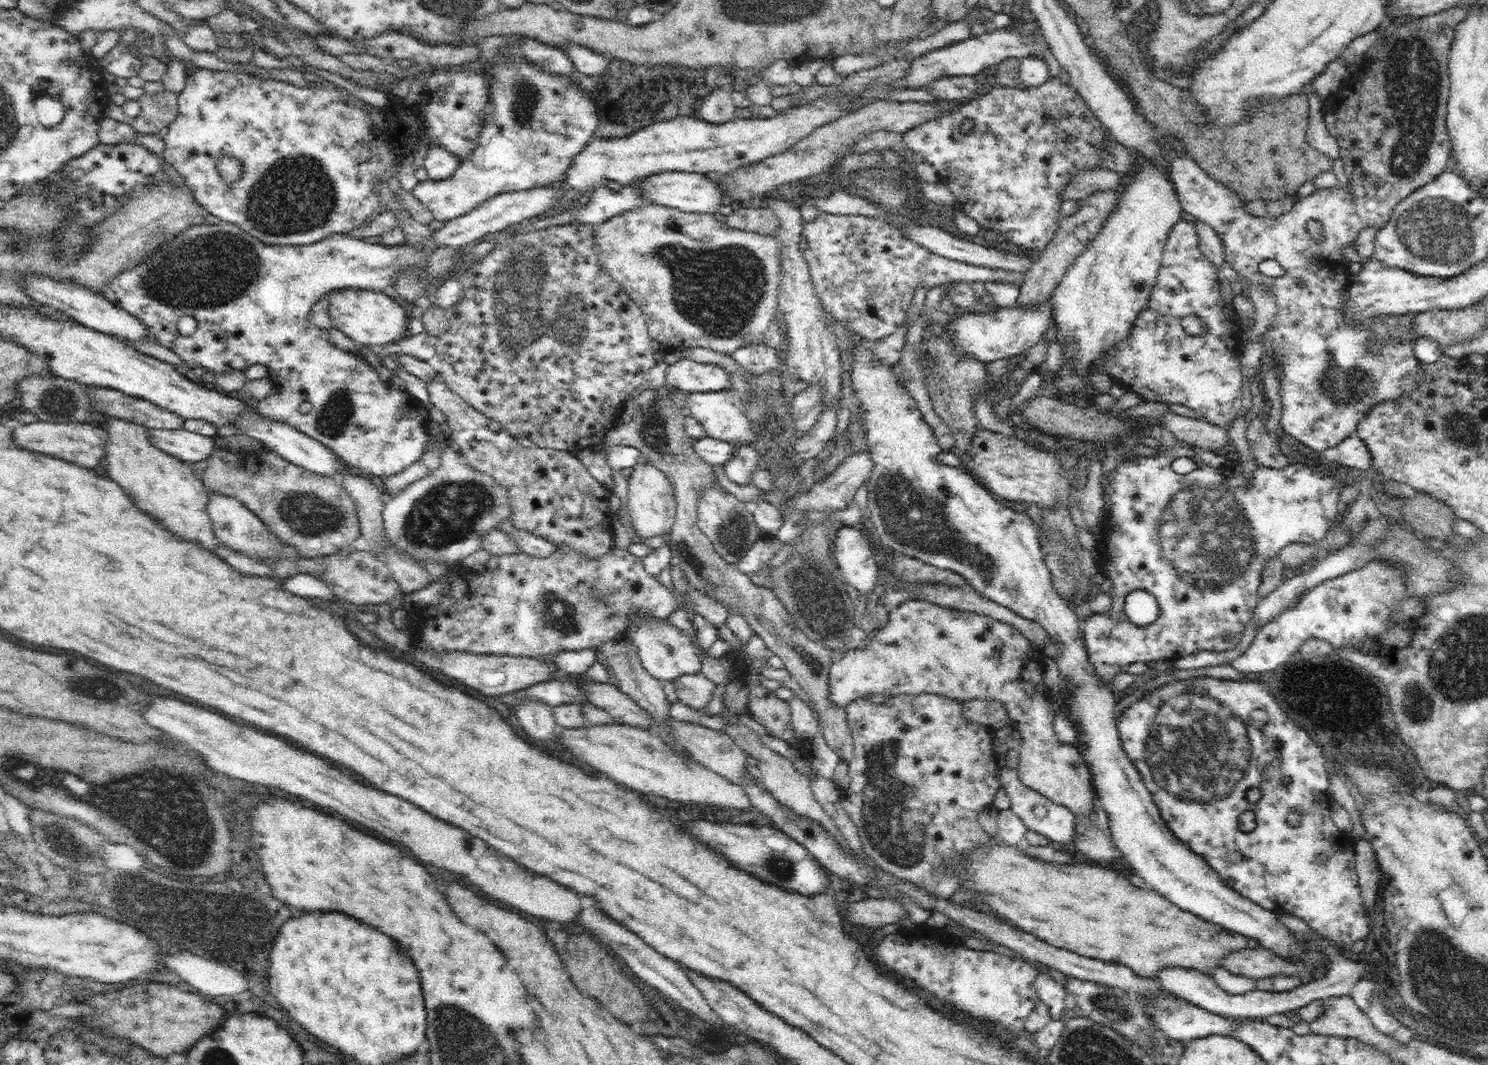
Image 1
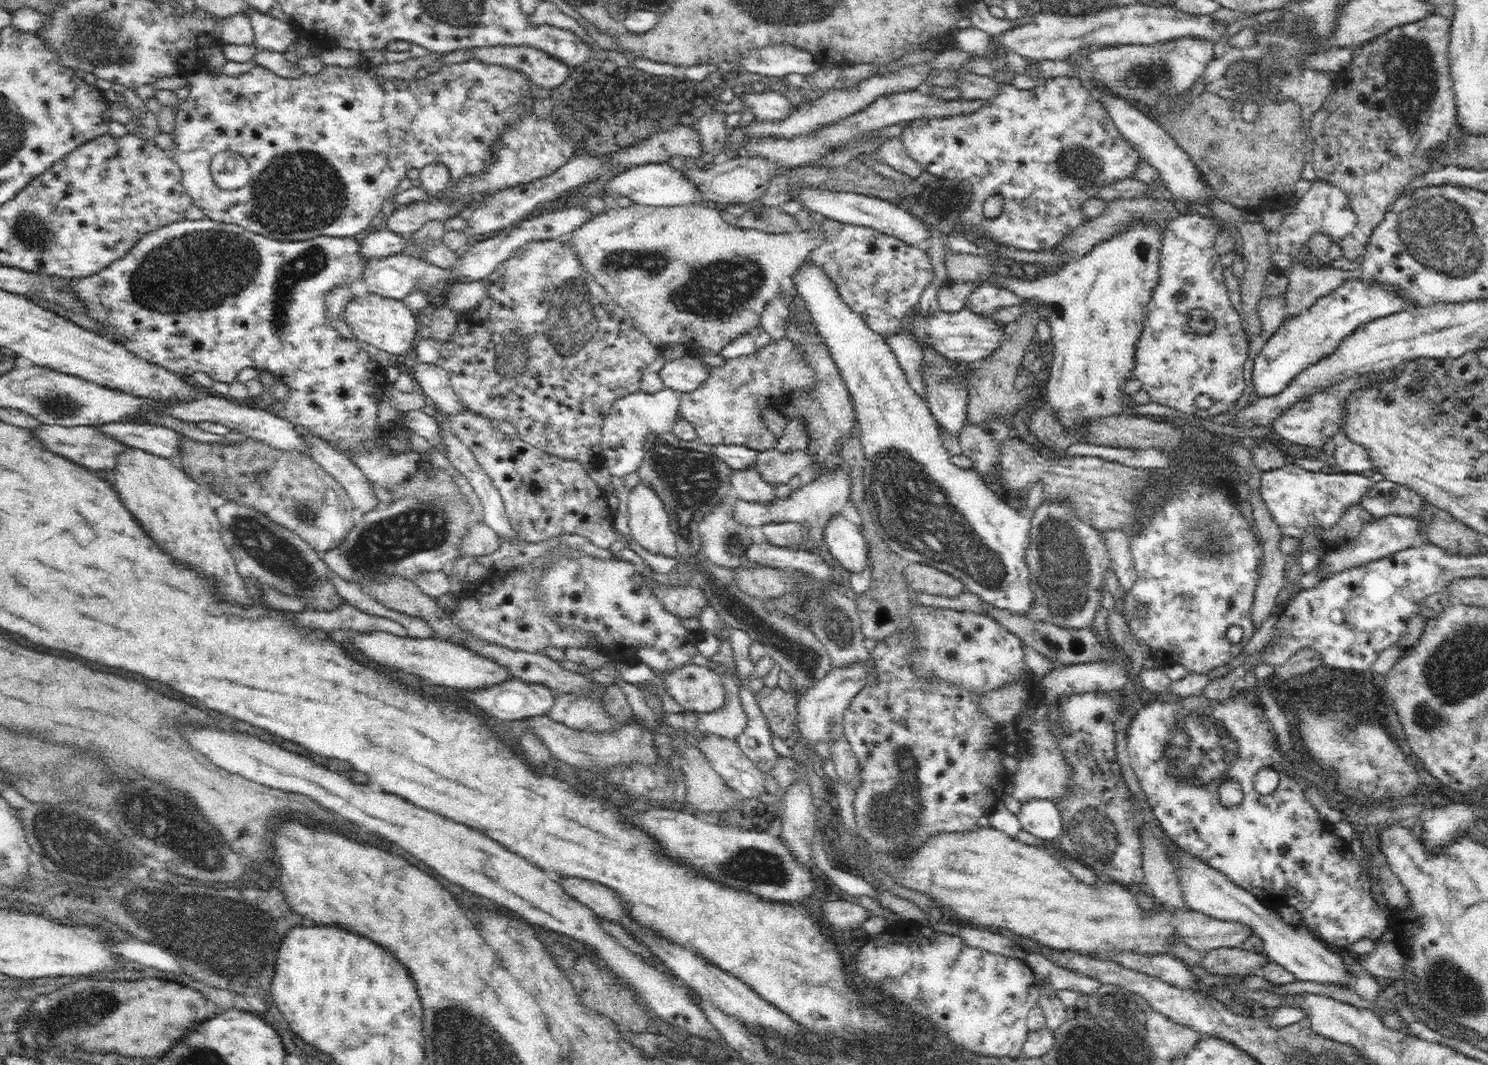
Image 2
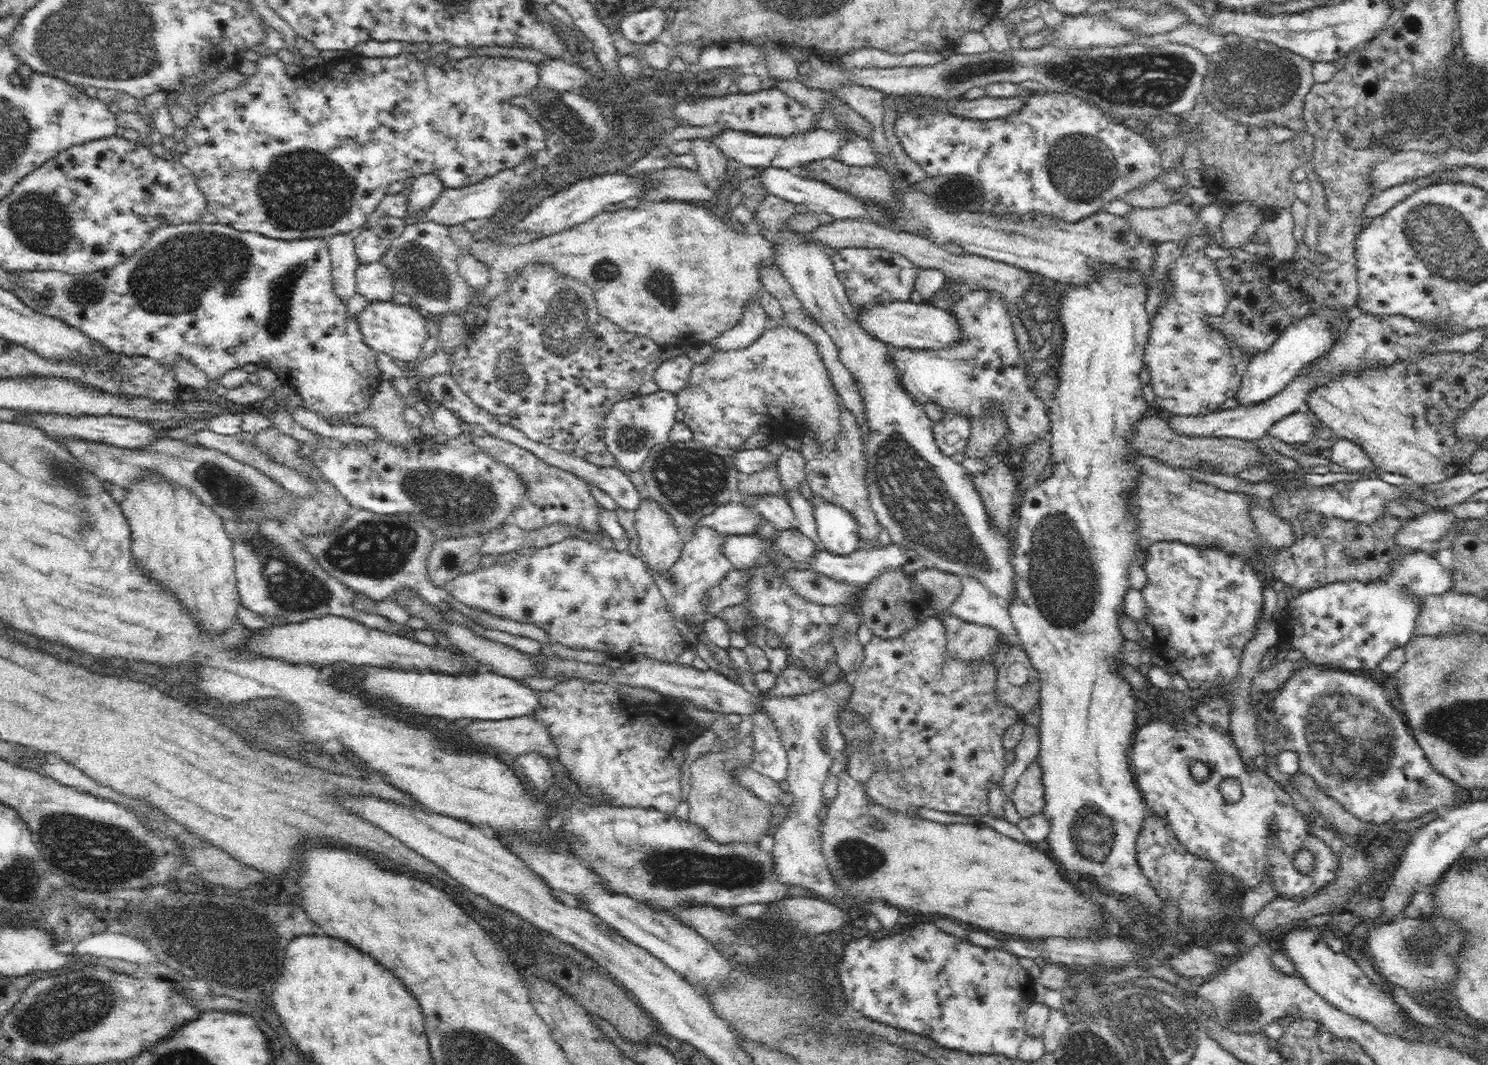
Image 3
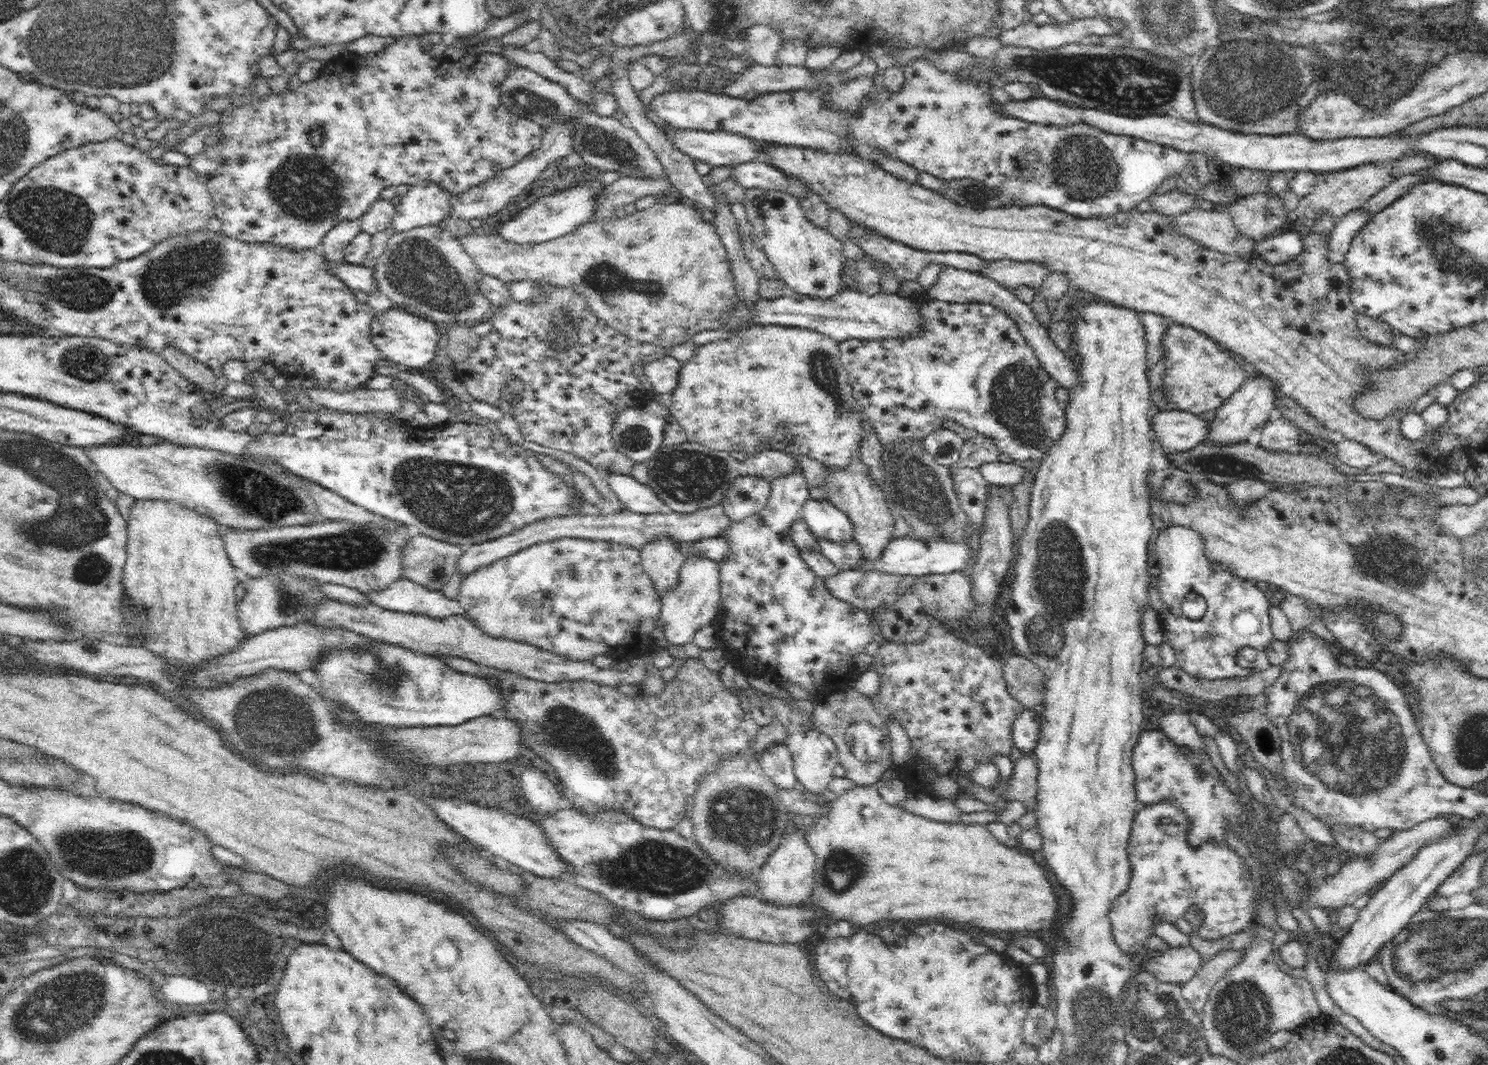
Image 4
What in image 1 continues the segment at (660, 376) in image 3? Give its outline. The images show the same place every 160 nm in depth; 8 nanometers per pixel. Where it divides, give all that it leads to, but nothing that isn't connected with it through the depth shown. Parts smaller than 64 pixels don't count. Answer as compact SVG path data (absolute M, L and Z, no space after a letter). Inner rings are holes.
M684 358L667 366L665 382L667 387L685 393L730 388L729 375L722 367Z

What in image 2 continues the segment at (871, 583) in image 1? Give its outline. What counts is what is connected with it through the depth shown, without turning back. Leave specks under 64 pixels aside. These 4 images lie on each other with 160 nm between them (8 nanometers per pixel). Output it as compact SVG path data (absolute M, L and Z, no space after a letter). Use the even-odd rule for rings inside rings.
M841 513L830 516L823 530L830 554L854 573L861 573L867 568L867 548L860 530L860 525L850 522Z

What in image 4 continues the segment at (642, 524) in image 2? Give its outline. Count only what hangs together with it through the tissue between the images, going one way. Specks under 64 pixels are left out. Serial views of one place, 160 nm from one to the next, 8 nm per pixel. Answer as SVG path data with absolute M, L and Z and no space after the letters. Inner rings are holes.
M661 538L640 548L641 567L648 574L660 598L680 586L682 567L687 558L671 538Z

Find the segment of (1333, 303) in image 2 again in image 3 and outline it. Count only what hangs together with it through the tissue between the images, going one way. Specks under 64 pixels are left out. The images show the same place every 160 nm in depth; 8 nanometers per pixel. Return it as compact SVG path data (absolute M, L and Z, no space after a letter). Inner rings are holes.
M1324 313L1308 317L1299 323L1292 323L1265 355L1252 358L1242 376L1241 386L1234 394L1234 399L1238 401L1238 407L1256 406L1261 402L1266 402L1288 387L1295 378L1294 374L1306 362L1311 362L1320 354L1324 354L1326 346L1330 344L1332 322L1334 322L1334 317Z

